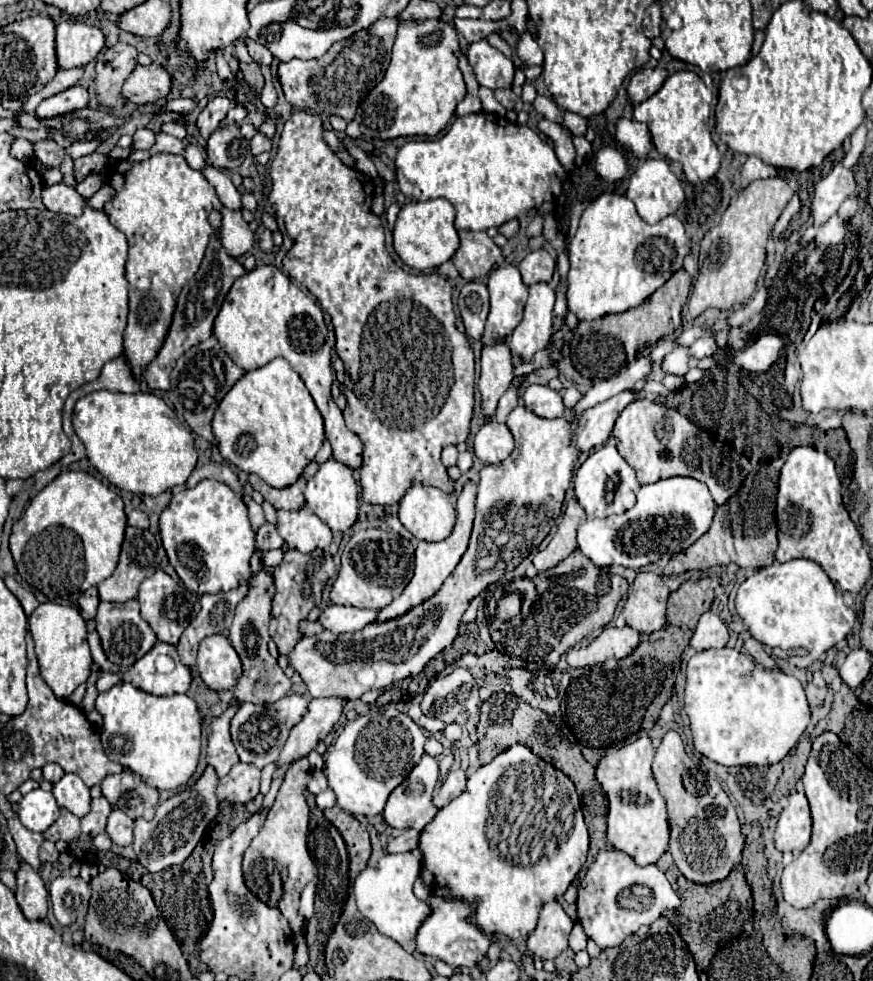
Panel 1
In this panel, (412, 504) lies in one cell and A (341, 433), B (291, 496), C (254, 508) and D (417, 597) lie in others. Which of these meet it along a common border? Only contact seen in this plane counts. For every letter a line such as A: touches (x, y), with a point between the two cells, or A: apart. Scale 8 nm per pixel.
A: apart
B: apart
C: apart
D: touches (447, 536)

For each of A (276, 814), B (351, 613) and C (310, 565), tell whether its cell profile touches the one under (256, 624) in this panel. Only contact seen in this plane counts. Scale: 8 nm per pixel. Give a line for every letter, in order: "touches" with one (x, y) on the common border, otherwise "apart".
A: apart
B: apart
C: touches (271, 605)

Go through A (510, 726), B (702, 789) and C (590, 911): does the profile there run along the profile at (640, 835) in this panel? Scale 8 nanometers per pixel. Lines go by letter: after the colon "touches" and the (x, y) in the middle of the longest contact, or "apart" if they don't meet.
A: touches (602, 790)
B: touches (655, 778)
C: touches (630, 856)

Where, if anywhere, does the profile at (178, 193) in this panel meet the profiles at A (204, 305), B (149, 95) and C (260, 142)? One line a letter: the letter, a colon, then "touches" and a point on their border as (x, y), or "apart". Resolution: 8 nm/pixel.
A: touches (186, 281)
B: apart
C: apart

